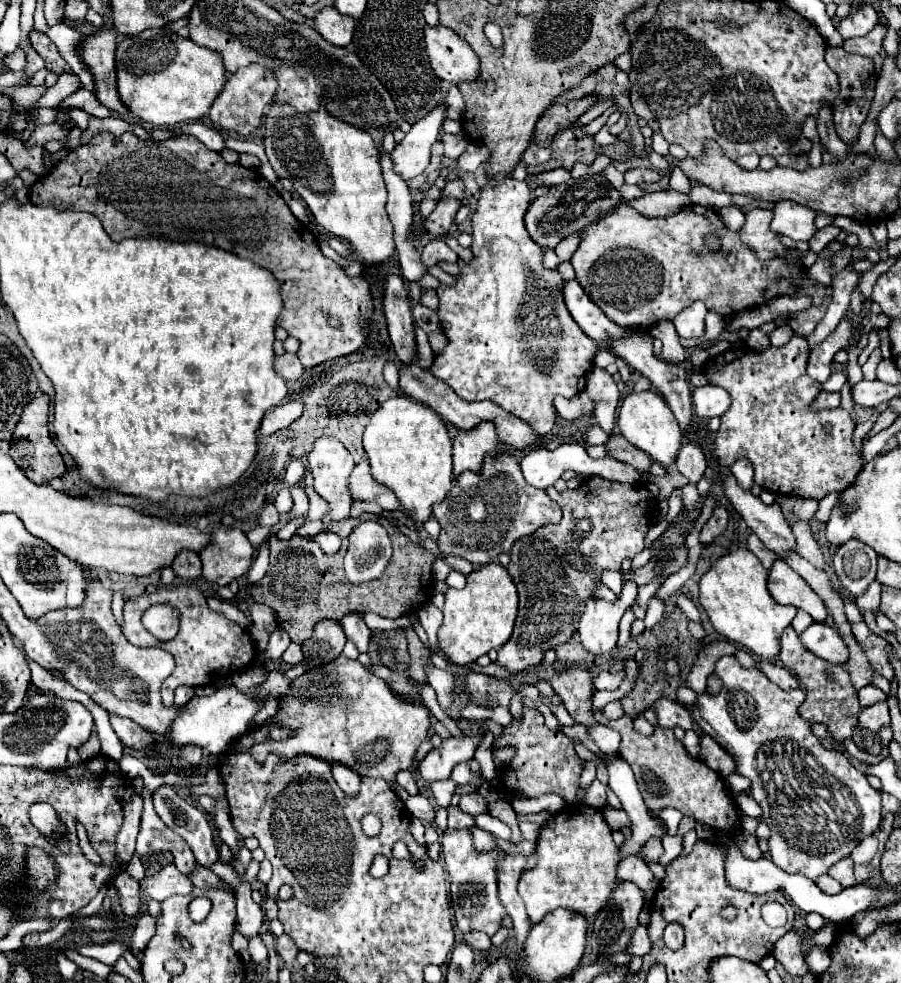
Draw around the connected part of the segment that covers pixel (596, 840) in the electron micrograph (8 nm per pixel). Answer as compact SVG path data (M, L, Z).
M585 803L565 805L543 823L535 855L537 865L523 871L519 879L519 895L533 923L539 923L549 911L559 907L575 909L591 917L605 907L609 895L617 887L619 847L613 843L611 827L603 813Z

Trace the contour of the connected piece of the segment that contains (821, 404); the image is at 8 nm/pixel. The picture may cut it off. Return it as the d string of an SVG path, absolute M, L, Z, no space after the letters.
M821 391L815 401L811 401L811 407L813 411L821 411L821 409L835 409L839 407L839 393L827 393L827 391Z

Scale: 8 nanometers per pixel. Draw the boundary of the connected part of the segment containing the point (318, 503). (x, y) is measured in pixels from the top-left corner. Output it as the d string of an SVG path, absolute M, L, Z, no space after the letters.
M305 487L305 491L307 491L307 495L309 495L309 501L311 501L311 505L309 505L309 515L307 515L307 521L315 521L315 519L321 519L327 511L329 511L329 503L323 499L323 497L319 497L315 491L313 491L313 487Z

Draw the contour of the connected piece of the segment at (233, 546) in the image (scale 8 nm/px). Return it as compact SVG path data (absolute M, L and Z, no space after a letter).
M221 527L221 529L213 531L209 545L203 547L199 557L203 561L203 577L207 581L217 583L217 585L229 585L233 579L237 579L249 571L251 561L253 561L253 547L241 529Z

